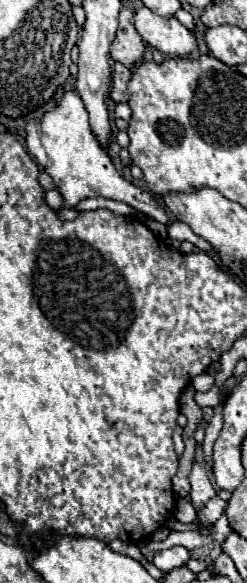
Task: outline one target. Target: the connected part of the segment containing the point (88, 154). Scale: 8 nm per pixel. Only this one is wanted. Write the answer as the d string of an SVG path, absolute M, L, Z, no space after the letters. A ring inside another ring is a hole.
M65 90L55 110L45 112L37 120L29 120L25 124L25 134L27 134L25 136L27 150L35 156L37 164L53 178L67 206L75 206L83 198L103 196L103 198L121 200L161 224L171 222L165 206L159 204L159 200L151 192L139 186L135 188L131 182L121 178L121 174L115 170L109 154L105 152L105 148L99 144L97 136L91 130L87 110L83 106L81 96L75 90Z

